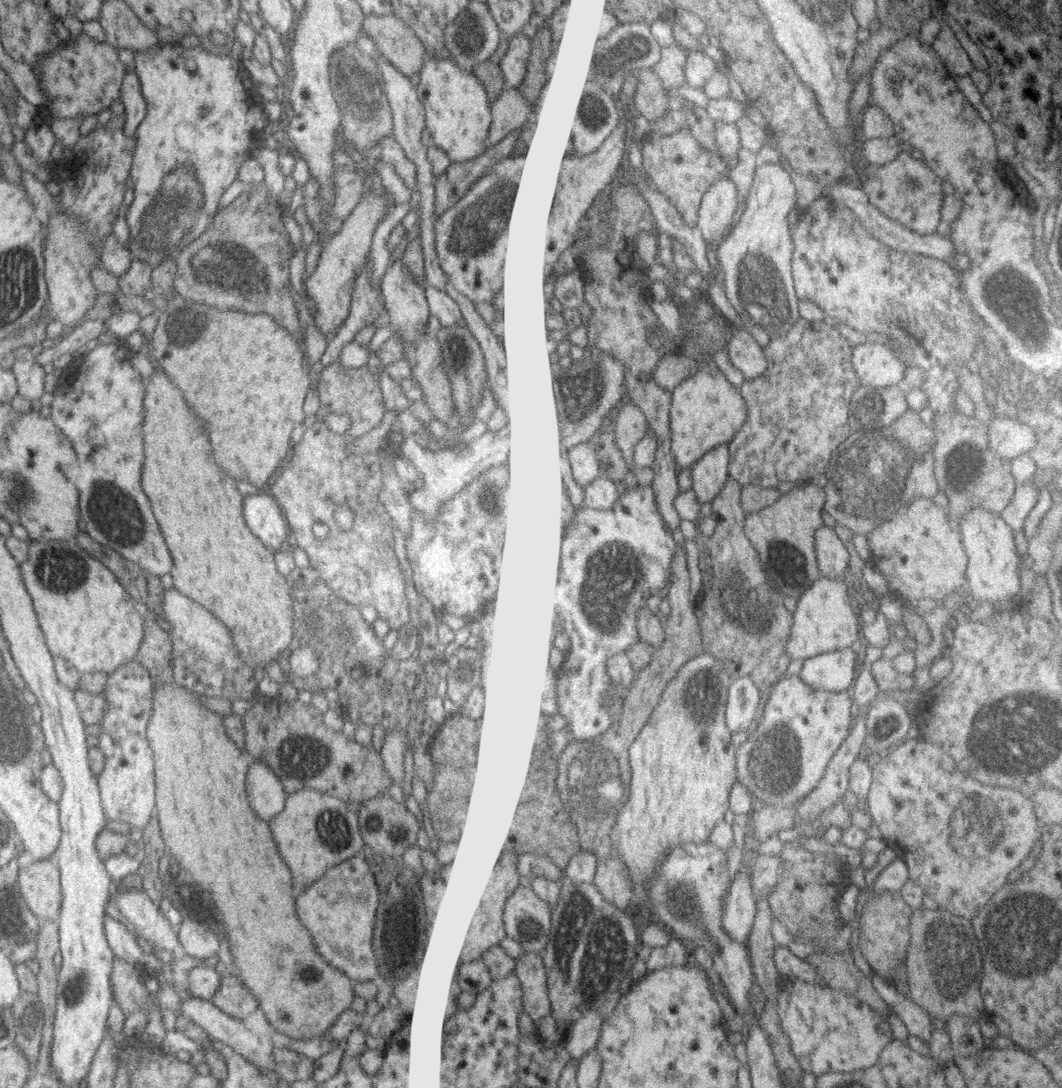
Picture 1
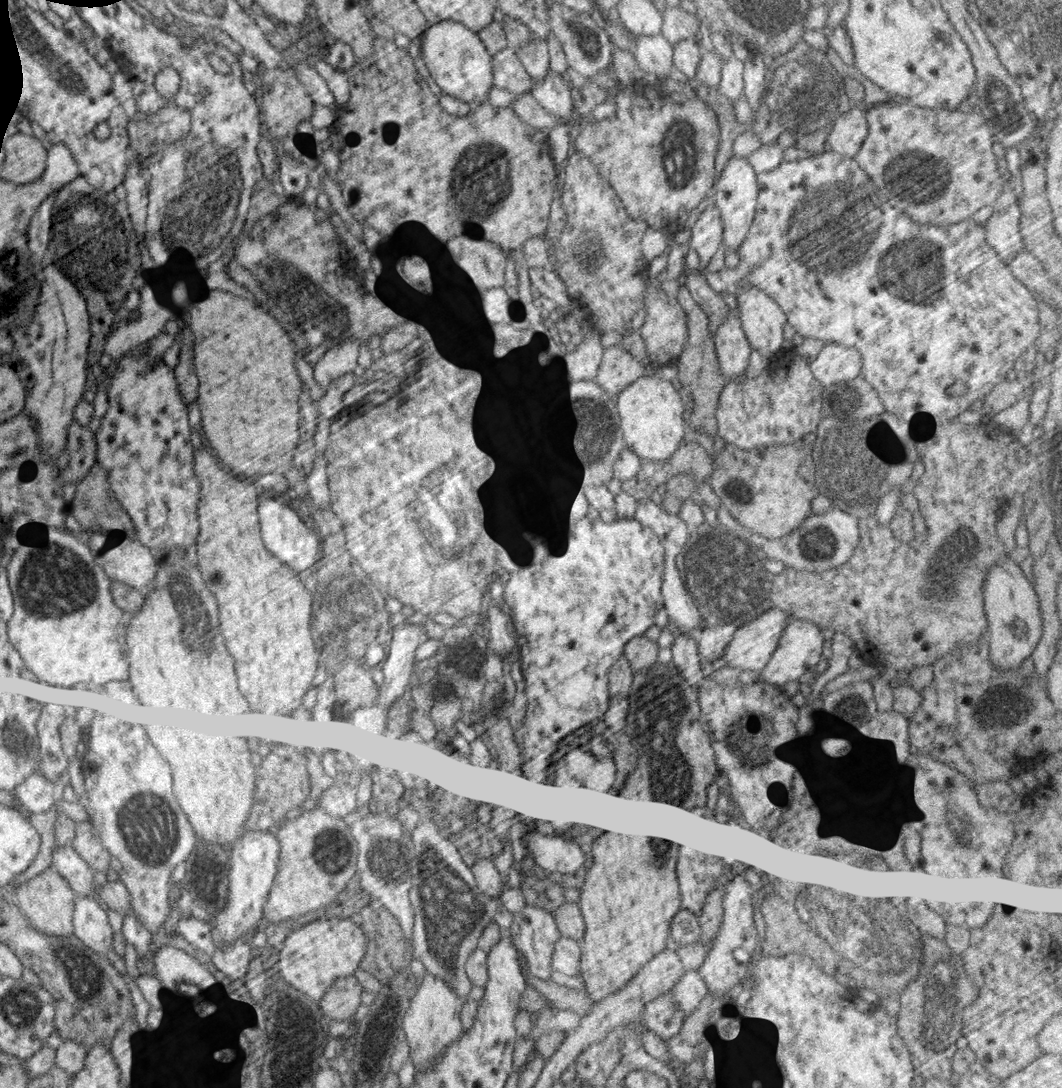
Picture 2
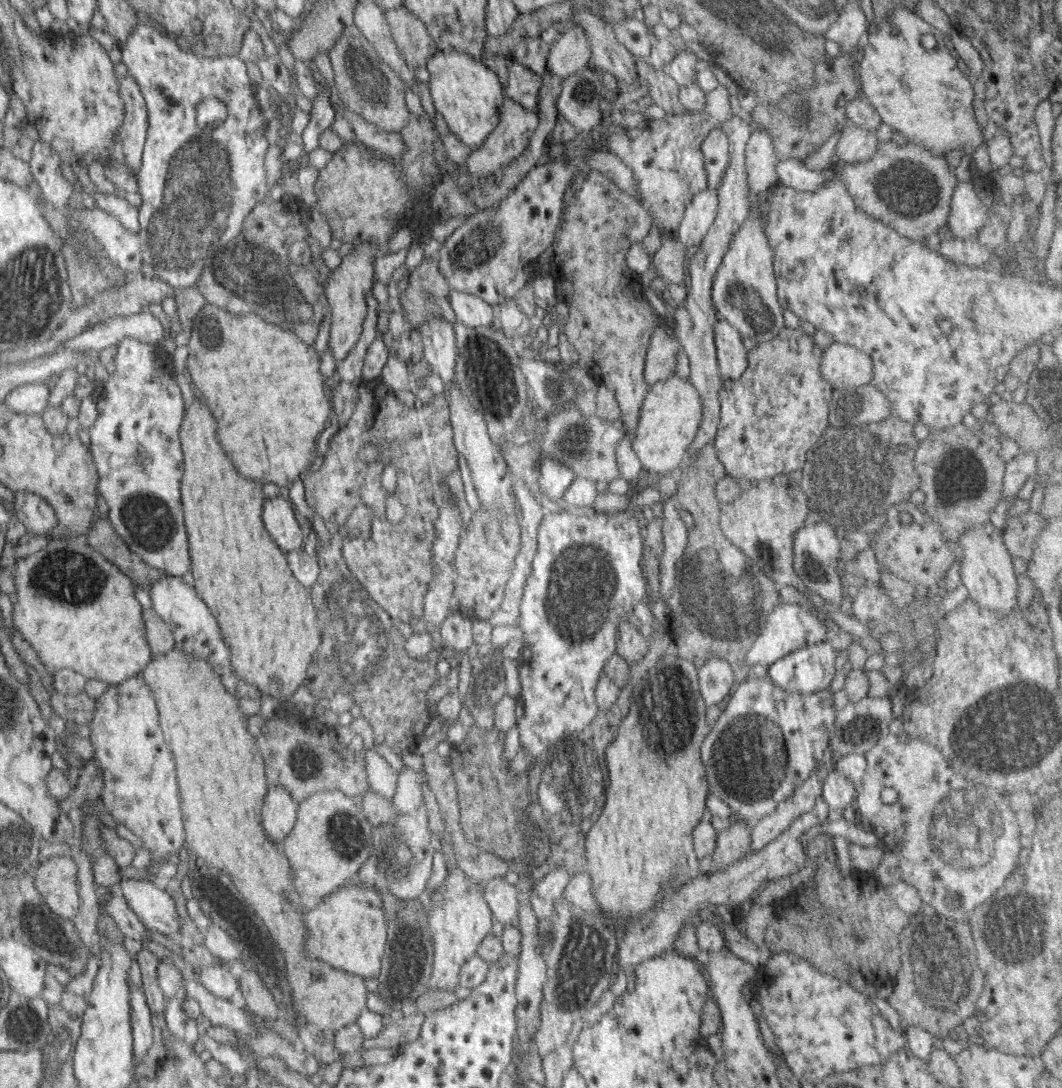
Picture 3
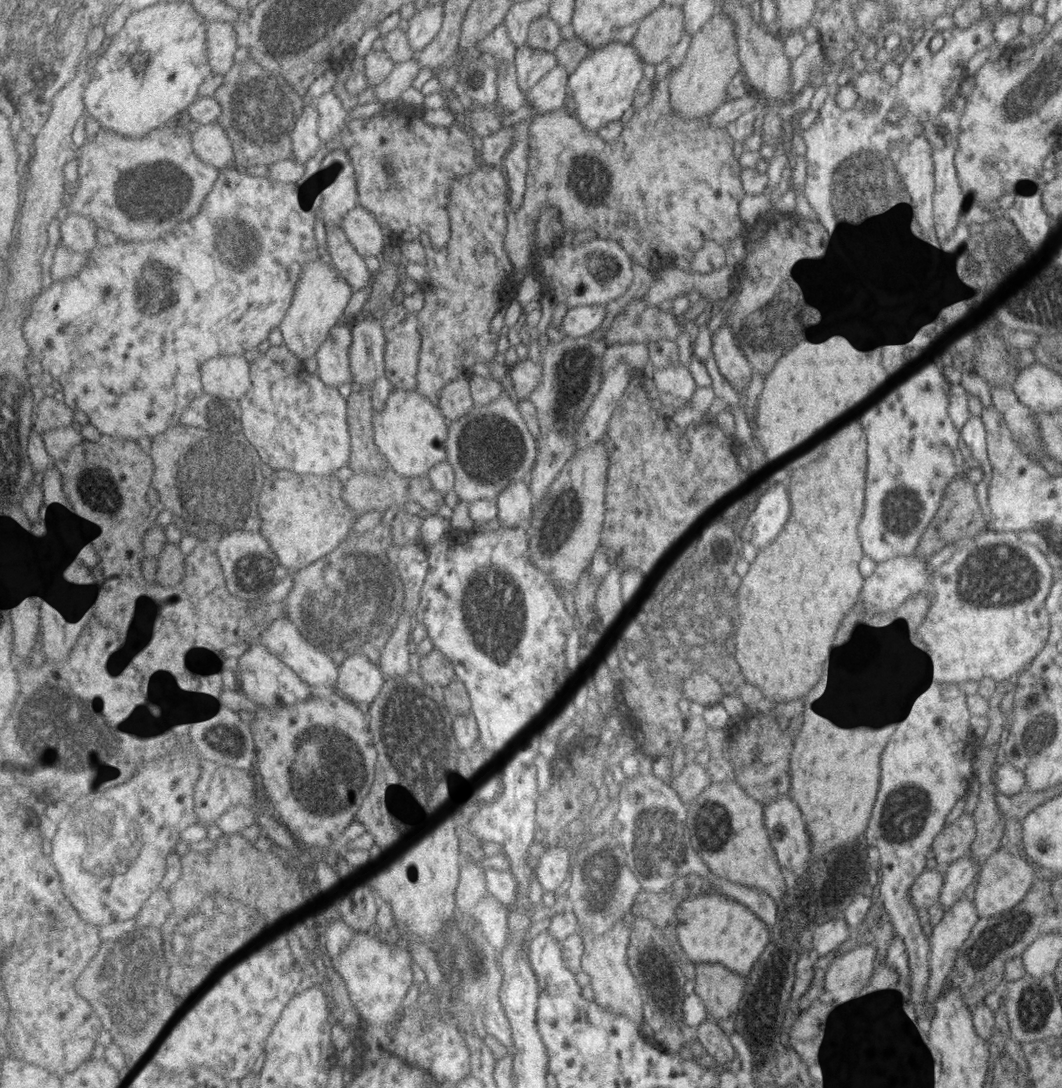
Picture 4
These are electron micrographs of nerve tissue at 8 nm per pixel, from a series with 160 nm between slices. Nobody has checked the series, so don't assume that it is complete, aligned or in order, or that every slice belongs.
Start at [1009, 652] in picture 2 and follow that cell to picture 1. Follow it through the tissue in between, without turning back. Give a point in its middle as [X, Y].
[992, 569]

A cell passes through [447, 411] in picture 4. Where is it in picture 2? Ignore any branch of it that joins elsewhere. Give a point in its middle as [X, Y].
[619, 369]

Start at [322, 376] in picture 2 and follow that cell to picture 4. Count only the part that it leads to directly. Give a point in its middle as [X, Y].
[733, 367]

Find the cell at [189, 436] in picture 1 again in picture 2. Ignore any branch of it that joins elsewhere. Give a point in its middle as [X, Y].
[267, 614]

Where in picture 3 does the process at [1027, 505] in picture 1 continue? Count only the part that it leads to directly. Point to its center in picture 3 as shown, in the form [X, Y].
[1023, 467]

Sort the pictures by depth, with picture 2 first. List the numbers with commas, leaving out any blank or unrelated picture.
2, 4, 3, 1

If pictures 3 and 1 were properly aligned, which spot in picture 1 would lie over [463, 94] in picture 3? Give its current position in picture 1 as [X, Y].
[449, 92]

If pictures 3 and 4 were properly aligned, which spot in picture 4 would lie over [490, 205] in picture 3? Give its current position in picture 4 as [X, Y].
[576, 210]

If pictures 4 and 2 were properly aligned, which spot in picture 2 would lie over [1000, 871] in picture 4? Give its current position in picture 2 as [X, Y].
[55, 888]

